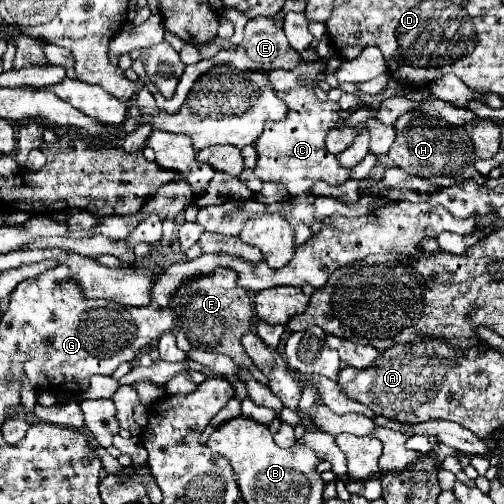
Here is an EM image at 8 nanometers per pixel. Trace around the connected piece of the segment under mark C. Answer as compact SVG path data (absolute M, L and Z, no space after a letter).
M300 62L294 70L270 70L268 78L274 86L274 92L288 108L287 116L279 122L266 122L262 136L256 140L258 164L256 176L262 182L278 182L286 188L290 200L295 201L295 207L290 213L289 223L296 226L303 223L311 226L314 223L314 201L312 194L314 182L322 180L328 184L342 184L350 178L348 170L342 168L334 154L326 150L326 134L332 124L340 121L338 112L341 110L336 102L323 101L314 94L316 76L324 74L324 62Z

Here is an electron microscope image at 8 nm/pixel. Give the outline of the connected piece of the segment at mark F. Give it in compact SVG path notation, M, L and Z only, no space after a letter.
M218 268L212 276L200 276L182 284L172 298L174 328L182 330L190 340L192 348L202 348L206 352L222 352L230 356L238 366L252 372L260 384L268 384L268 378L252 364L244 346L240 344L246 328L252 326L252 298L250 292L236 284L236 272L228 268Z

